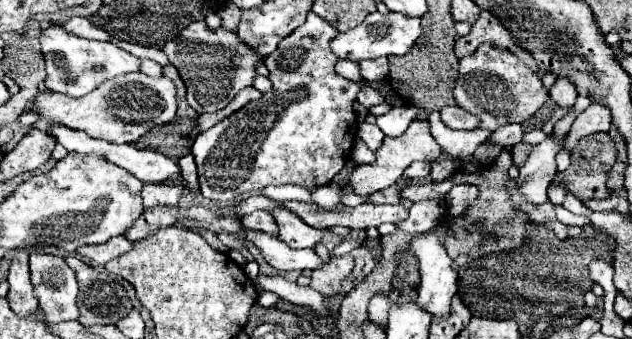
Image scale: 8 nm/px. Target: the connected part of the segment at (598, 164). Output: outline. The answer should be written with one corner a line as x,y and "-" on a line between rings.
592,134
578,140
570,154
570,166
562,174
562,184
566,192
574,194
582,202
590,198
606,198
610,190
606,188
606,178
610,166
616,162
614,142
608,144
608,134

